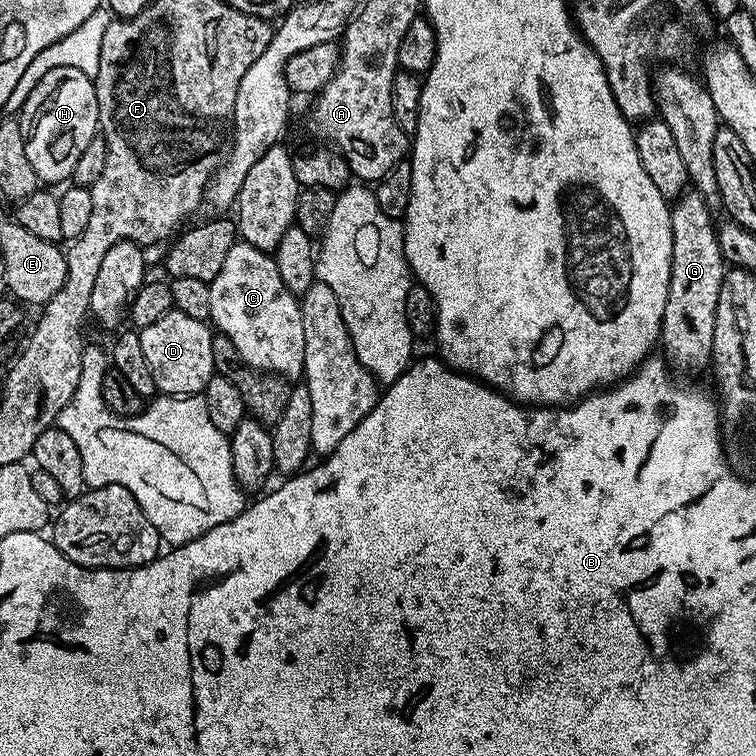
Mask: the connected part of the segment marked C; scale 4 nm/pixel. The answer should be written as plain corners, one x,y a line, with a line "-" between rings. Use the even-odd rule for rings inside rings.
237,242
222,270
209,283
210,320
215,331
230,338
234,350
252,368
274,372
289,382
303,377
306,358
306,330
302,326
300,301
282,282
275,259
254,246

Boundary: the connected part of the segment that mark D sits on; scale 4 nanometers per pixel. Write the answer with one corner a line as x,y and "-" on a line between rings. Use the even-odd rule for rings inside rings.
171,310
158,322
139,329
139,334
150,374
154,374
157,393
165,396
199,396
203,393
206,382
210,382
216,371
212,349
214,332
205,321

